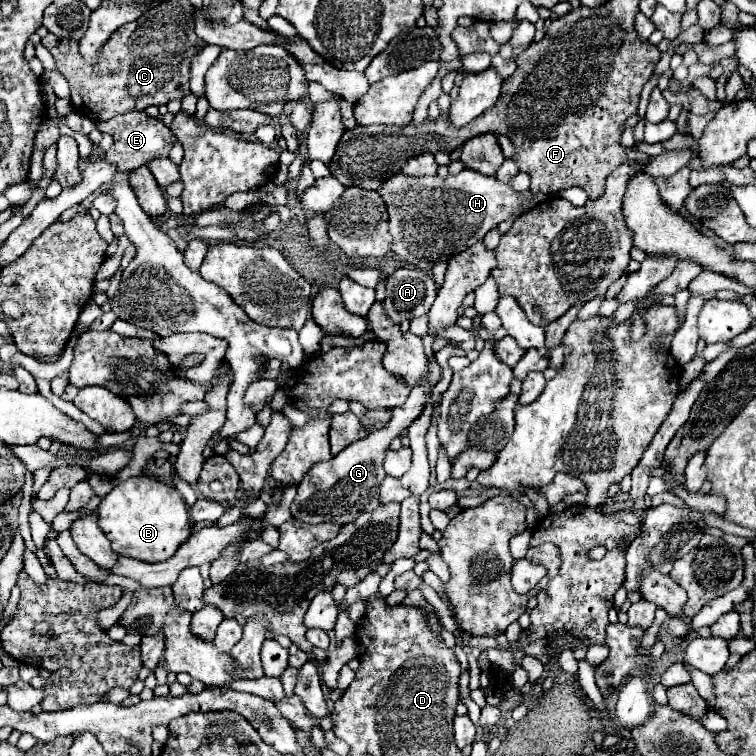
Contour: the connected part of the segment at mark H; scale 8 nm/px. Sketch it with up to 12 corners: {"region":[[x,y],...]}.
{"region":[[476,170],[396,172],[378,192],[392,252],[432,270],[524,198]]}

